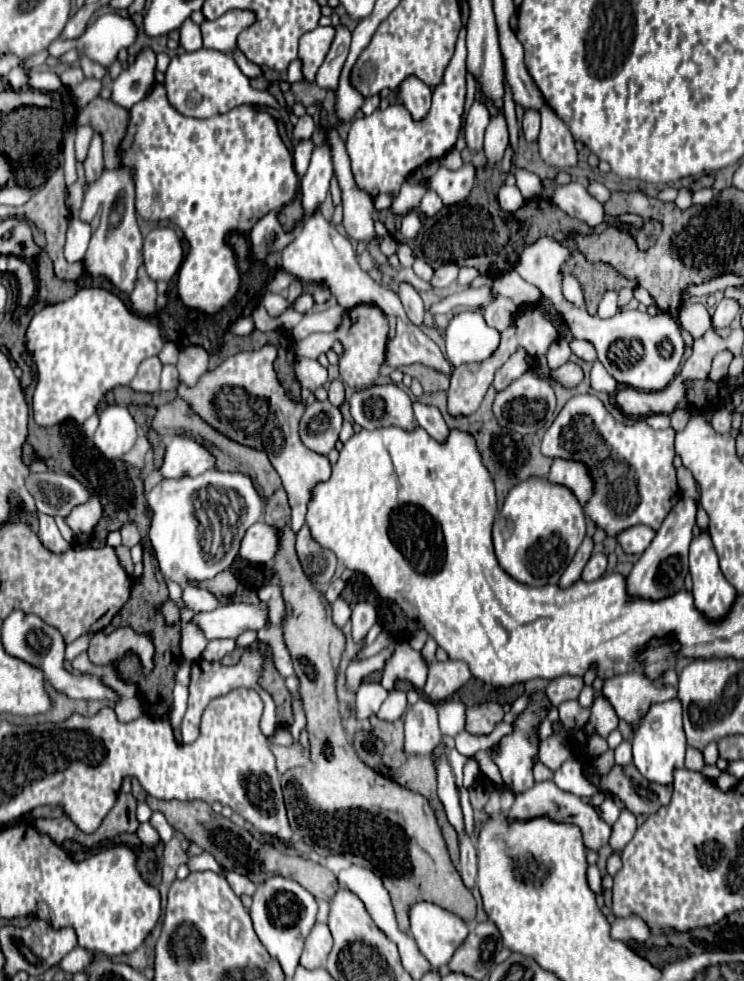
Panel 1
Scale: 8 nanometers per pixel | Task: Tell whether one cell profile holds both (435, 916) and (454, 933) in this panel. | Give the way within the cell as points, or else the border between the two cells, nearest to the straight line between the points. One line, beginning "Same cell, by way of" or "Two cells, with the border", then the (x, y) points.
Same cell, by way of (445, 925)

